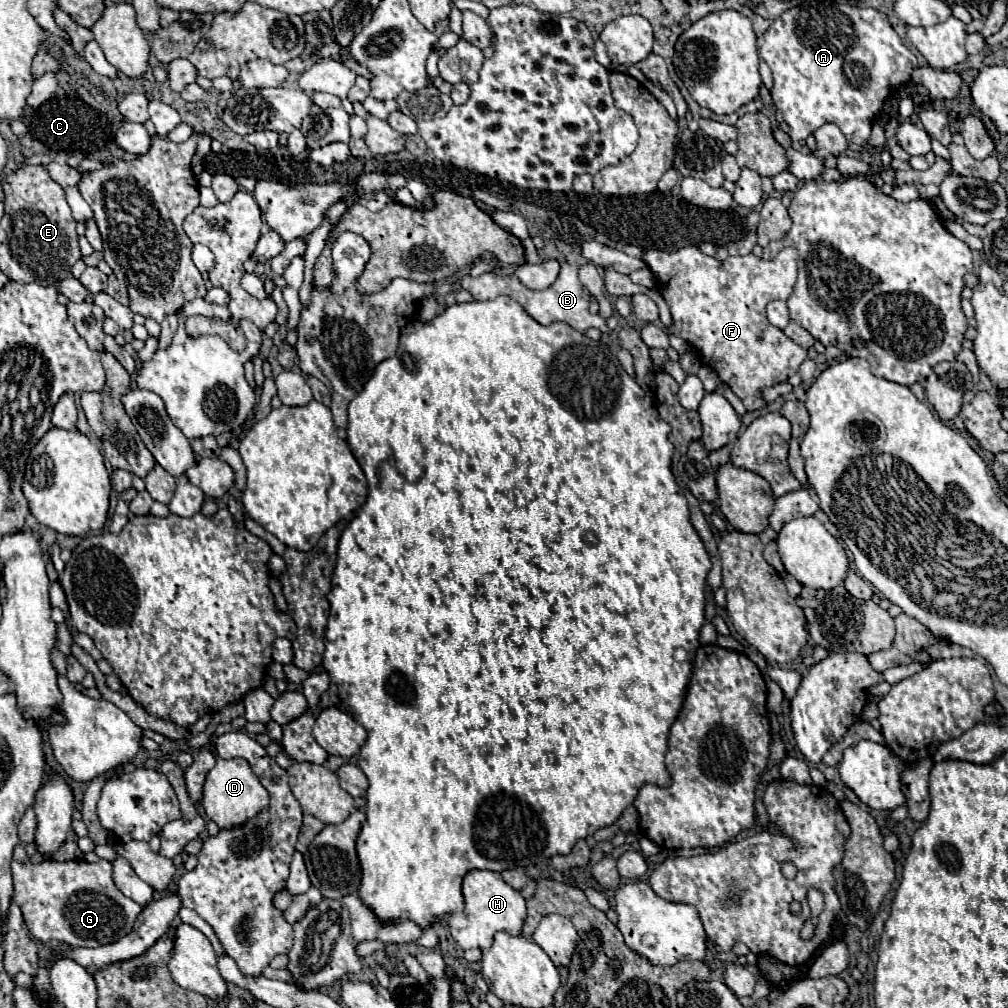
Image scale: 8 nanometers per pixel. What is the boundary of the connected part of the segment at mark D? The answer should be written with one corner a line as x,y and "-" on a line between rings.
216,755
216,767
208,773
204,783
202,807
206,817
214,821
220,829
234,829
236,825
244,825
260,811
268,809
268,791
262,787
258,777
252,773
246,759
220,759

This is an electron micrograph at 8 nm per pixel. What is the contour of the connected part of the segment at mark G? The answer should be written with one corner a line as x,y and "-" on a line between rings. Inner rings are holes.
44,859
41,863
20,863
12,861
14,875
14,903
20,907
28,931
40,941
60,941
72,947
100,947
116,943
132,931
136,917
142,907
132,899
124,897
112,881
112,863
100,859
98,863
88,861
54,861

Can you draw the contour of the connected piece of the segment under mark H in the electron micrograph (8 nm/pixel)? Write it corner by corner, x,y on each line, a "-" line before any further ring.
480,869
470,871
464,877
462,893
464,893
466,907
462,913
450,915
448,931
464,951
472,949
472,947
480,947
482,951
490,949
492,937
496,931
506,931
510,935
522,933
522,923
526,919
526,901
520,895
520,891
516,891
508,883
504,883
500,873
480,871

